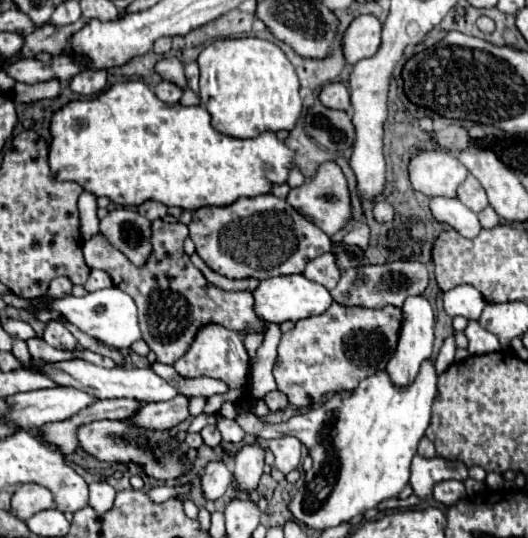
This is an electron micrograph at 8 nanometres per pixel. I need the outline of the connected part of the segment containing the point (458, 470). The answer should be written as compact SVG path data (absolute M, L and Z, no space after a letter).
M421 455L413 457L409 485L413 489L413 495L417 495L419 499L429 497L433 493L435 483L449 481L449 479L465 481L467 465L461 465L461 461L451 461L443 457L431 457L431 459Z

